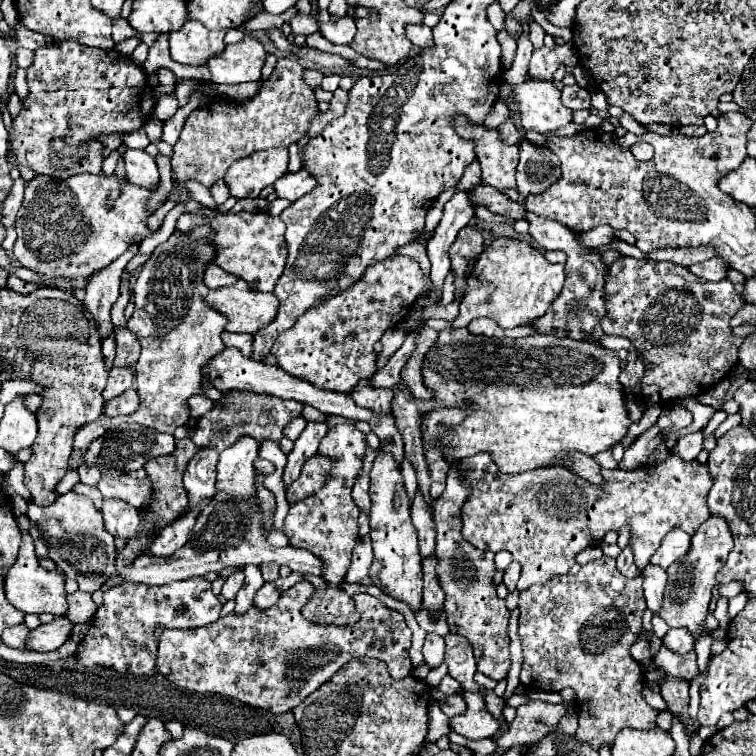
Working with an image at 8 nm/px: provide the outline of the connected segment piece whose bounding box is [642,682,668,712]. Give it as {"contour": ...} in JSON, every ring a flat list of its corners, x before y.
{"contour":[[646,682,644,688,642,688,642,696,644,696,644,700,646,700,654,710,660,710,660,712,662,712,662,710,668,710,664,698,660,696,660,688,658,688,658,684]]}

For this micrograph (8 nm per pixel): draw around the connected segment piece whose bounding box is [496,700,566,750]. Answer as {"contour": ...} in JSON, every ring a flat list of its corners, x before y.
{"contour":[[532,700,518,708,514,722,510,724,508,732,496,740,496,746,510,750,520,744,534,744,548,734,558,734,558,720,564,716,564,712,564,704,556,706]]}

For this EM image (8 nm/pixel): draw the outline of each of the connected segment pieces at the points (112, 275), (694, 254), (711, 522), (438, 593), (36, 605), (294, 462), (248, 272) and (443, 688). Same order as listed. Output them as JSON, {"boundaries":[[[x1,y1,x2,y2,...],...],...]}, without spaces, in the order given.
{"boundaries":[[[140,243,133,244,112,266,108,266,108,270,102,270,100,274,96,274,96,278,92,278,92,282,88,284,84,306,98,322,98,334,102,340,114,328,112,318,110,318,110,308,120,296,120,290,118,290,120,274,126,268,126,264,136,255,139,246]],[[676,248,676,250,656,250,652,254,646,254,648,260,670,260,680,266,690,266,694,262,704,262,708,258,716,256,710,248]],[[708,518,704,526,692,536,692,544,688,554,678,562,678,566,670,566,666,570,668,584,664,588,664,600,660,608,662,620,670,628,686,628,694,640,700,640,706,634,706,612,712,600,712,588,716,586,716,570,724,566,724,558,728,558,732,550,732,536,728,534,728,524,724,518]],[[428,558,428,562,422,562,422,576,424,576,422,604,430,612,430,618,438,620,438,612,442,610,442,604,444,604,444,592,440,590,434,566,436,566,436,558]],[[26,514,18,516,18,524,20,530,24,532,24,542,20,542,20,550,18,550,18,560,14,562,14,566,10,568,8,576,6,576,6,584,4,584,4,592,6,592,6,600,20,612,24,614,54,614,54,616,62,616,68,610,68,600,66,600,66,590,64,590,64,576,60,572,50,572,46,568,42,568,36,560,34,554,34,538,30,536,30,520,26,518]],[[308,422,306,424,304,432,298,436,292,452,288,454,288,462,286,462,286,468,284,468,284,474,282,474,284,490,288,490,288,486,300,476,304,462,316,454,318,442,328,432,328,428,330,428,328,422]],[[262,210,256,212,228,212,218,214,214,218,206,218,200,212,184,212,176,220,176,230,180,234,190,234,196,226,210,226,214,236,210,238,210,246,216,248,214,264,218,264,224,272,234,274,236,278,248,282,252,288,260,292,272,292,278,278,282,276,288,248,284,240,286,226,280,216,270,216]],[[446,674,438,685,438,689,445,695,454,695,463,689,463,686,449,674]]]}

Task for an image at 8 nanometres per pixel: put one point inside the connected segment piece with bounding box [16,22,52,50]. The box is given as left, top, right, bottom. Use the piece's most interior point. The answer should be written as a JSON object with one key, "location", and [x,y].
{"location":[26,38]}

